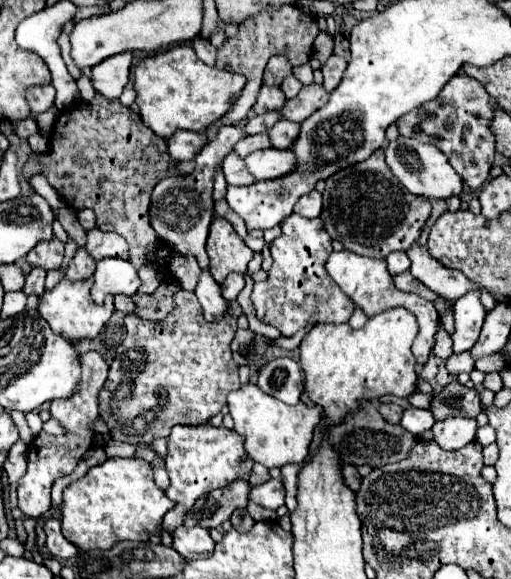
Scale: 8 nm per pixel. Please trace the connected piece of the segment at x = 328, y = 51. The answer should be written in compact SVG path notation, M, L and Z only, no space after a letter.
M321 31L313 43L313 52L317 53L313 56L320 61L321 67L332 55L333 47L334 39L326 31Z

